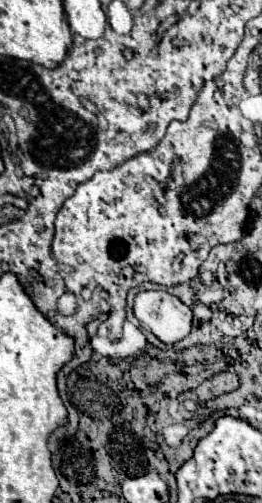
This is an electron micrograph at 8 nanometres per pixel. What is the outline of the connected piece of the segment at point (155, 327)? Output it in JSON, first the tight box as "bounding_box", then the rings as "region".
{"bounding_box":[134,291,192,343],"region":[[[140,291],[134,299],[134,315],[162,343],[184,339],[192,327],[192,309],[168,291]]]}

